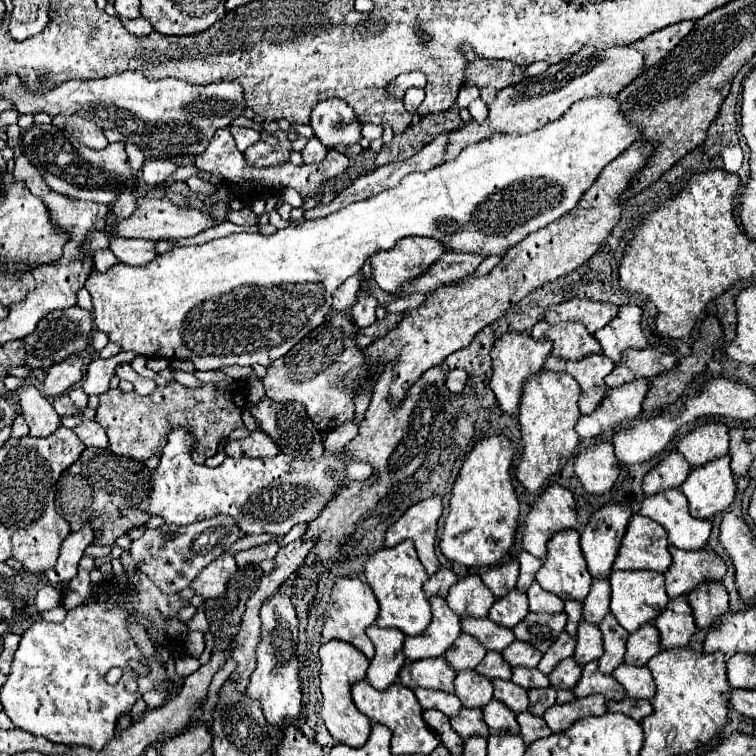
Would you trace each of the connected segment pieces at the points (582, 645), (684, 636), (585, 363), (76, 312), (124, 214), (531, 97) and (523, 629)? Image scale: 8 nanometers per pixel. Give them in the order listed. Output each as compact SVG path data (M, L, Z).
M580 621L578 625L578 643L576 643L576 651L574 651L574 659L578 661L578 665L586 665L594 659L600 659L604 649L602 649L602 633L598 629L598 625L592 625L588 621Z
M680 595L680 597L670 599L666 609L656 617L654 625L660 631L662 649L688 647L690 637L696 631L696 623L692 617L692 607L688 605L688 597Z
M550 353L546 357L544 369L570 373L582 389L580 401L578 401L580 413L592 413L606 393L604 377L614 369L614 363L606 355L588 355L582 359L570 361L570 359L558 359Z
M78 305L48 313L44 319L40 319L36 331L26 337L26 365L30 369L48 369L56 363L68 359L70 355L84 351L90 345L92 325L94 325L92 313L80 309Z
M122 191L120 195L118 195L118 199L114 201L114 205L112 205L112 213L118 217L118 219L128 219L128 217L132 217L132 213L134 213L134 209L136 209L136 197L132 195L132 191Z
M634 45L628 47L614 47L614 49L582 49L574 57L560 61L556 65L550 65L548 71L528 77L518 85L500 89L494 97L494 101L488 105L488 119L484 123L462 123L458 129L454 129L448 135L444 161L452 161L460 155L460 151L468 145L474 145L494 133L532 133L546 125L548 121L556 121L570 109L572 103L588 97L598 97L602 93L616 95L624 89L626 83L634 81L642 71L644 57L642 53L636 53Z
M528 613L524 621L514 627L516 639L530 643L538 651L546 653L546 649L554 643L554 637L564 631L566 613Z

